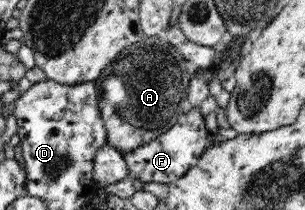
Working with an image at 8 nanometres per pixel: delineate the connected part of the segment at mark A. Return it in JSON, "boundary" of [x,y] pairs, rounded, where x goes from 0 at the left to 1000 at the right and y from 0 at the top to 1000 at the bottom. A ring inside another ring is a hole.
{"boundary":[[[538,171],[475,176],[407,229],[384,262],[351,338],[331,343],[331,367],[315,381],[325,414],[325,524],[354,638],[351,690],[403,733],[426,729],[462,690],[489,686],[495,667],[580,590],[584,552],[623,519],[613,471],[623,338],[610,295],[613,286],[567,214],[554,210]]]}

